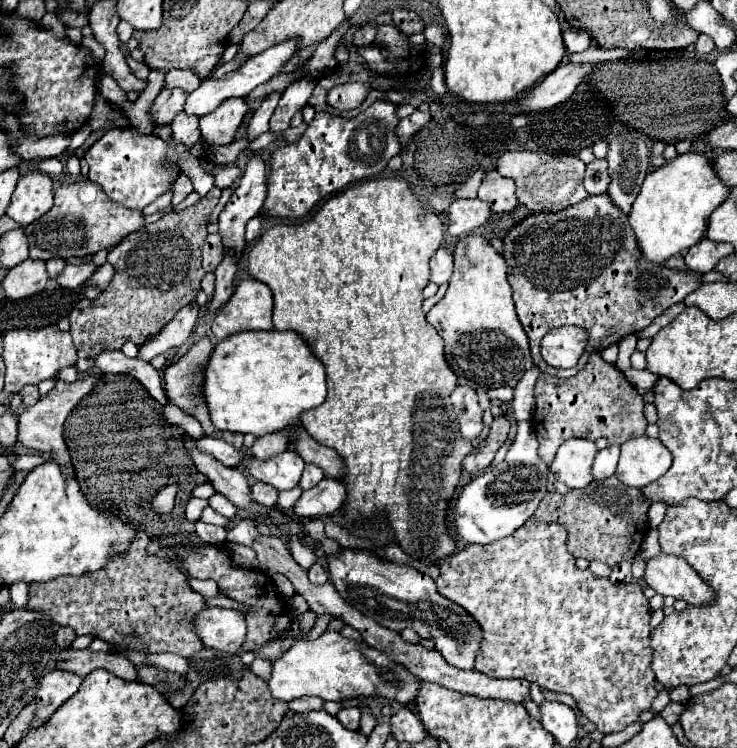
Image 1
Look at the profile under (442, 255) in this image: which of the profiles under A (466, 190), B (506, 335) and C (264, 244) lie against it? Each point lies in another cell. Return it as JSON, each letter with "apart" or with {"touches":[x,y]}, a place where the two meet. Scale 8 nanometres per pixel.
{"A":"apart","B":{"touches":[452,265]},"C":{"touches":[429,260]}}

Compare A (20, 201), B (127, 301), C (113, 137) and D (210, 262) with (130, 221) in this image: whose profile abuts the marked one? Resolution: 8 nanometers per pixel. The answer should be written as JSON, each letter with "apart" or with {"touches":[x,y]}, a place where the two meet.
{"A":{"touches":[48,211]},"B":{"touches":[124,237]},"C":{"touches":[110,197]},"D":"apart"}

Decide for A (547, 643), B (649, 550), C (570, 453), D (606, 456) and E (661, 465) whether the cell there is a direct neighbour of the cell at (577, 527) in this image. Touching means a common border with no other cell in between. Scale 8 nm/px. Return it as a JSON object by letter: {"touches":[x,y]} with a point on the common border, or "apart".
{"A":{"touches":[567,533]},"B":{"touches":[642,541]},"C":{"touches":[582,487]},"D":{"touches":[605,478]},"E":{"touches":[625,484]}}

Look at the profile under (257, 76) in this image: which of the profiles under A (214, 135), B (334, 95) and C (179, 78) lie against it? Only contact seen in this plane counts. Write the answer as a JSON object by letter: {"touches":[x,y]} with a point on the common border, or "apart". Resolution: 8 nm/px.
{"A":{"touches":[220,105]},"B":"apart","C":{"touches":[196,87]}}

